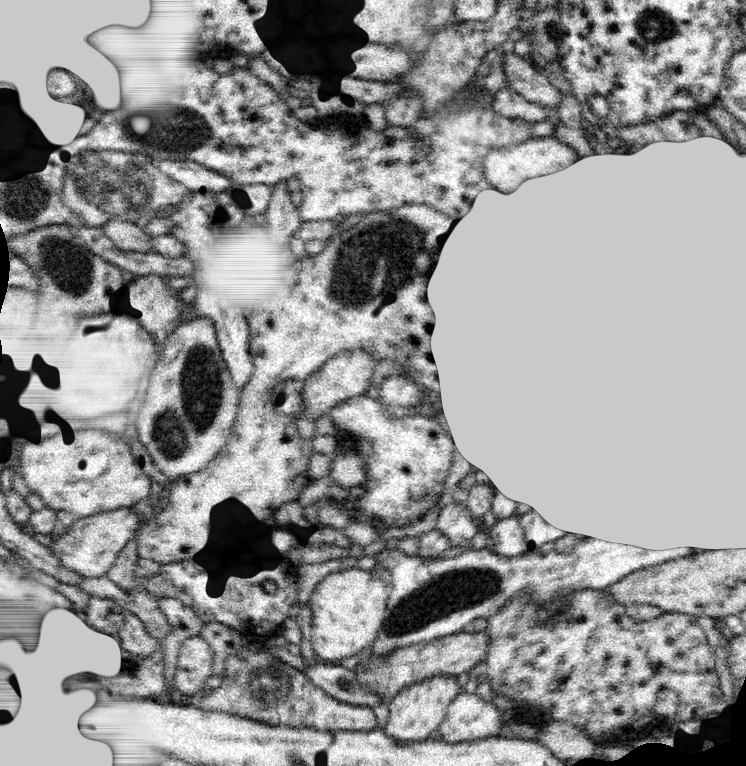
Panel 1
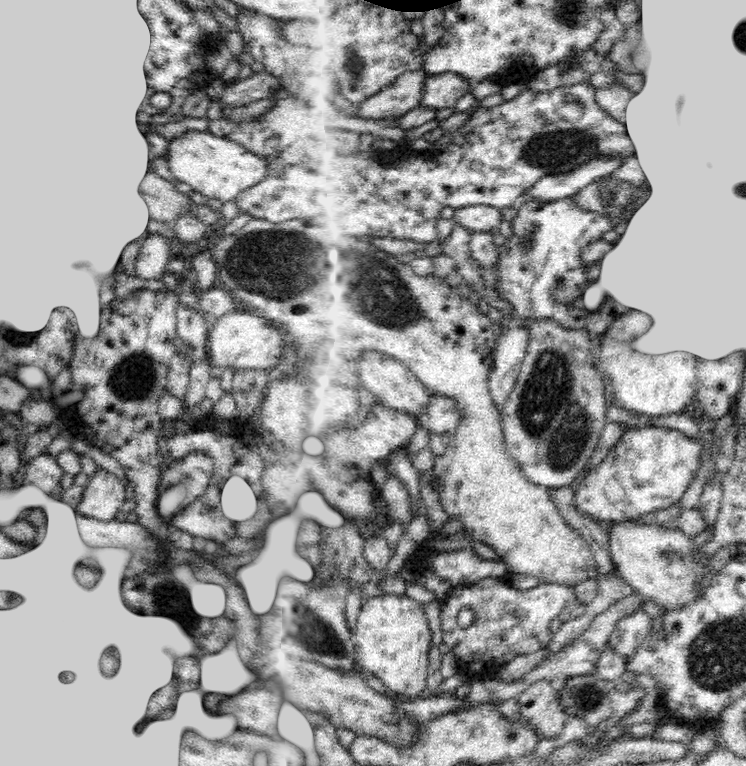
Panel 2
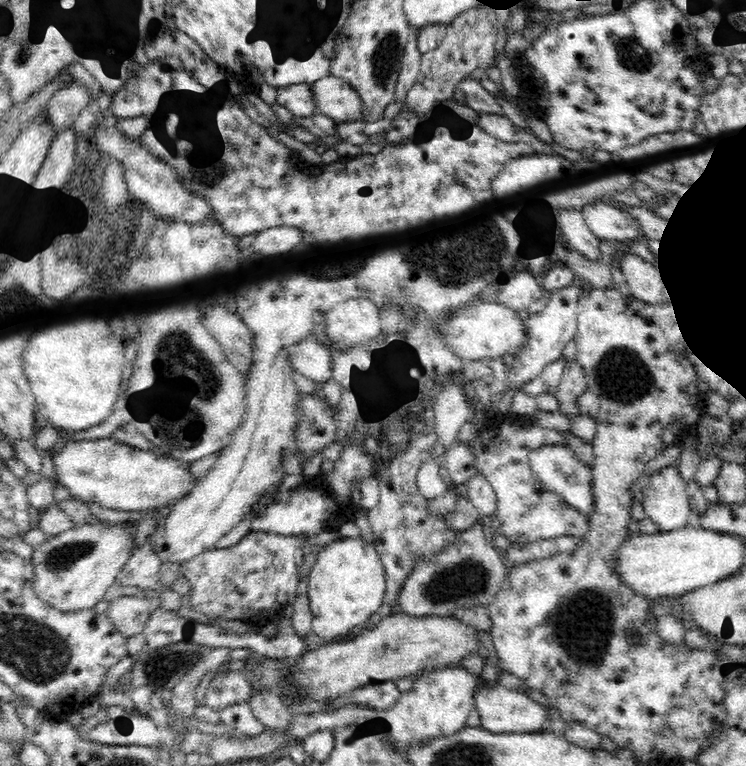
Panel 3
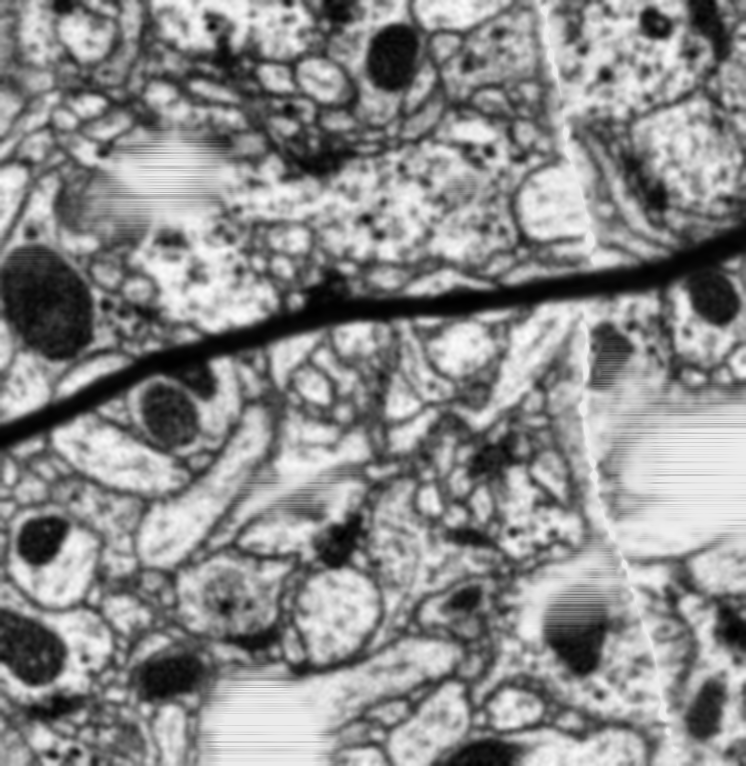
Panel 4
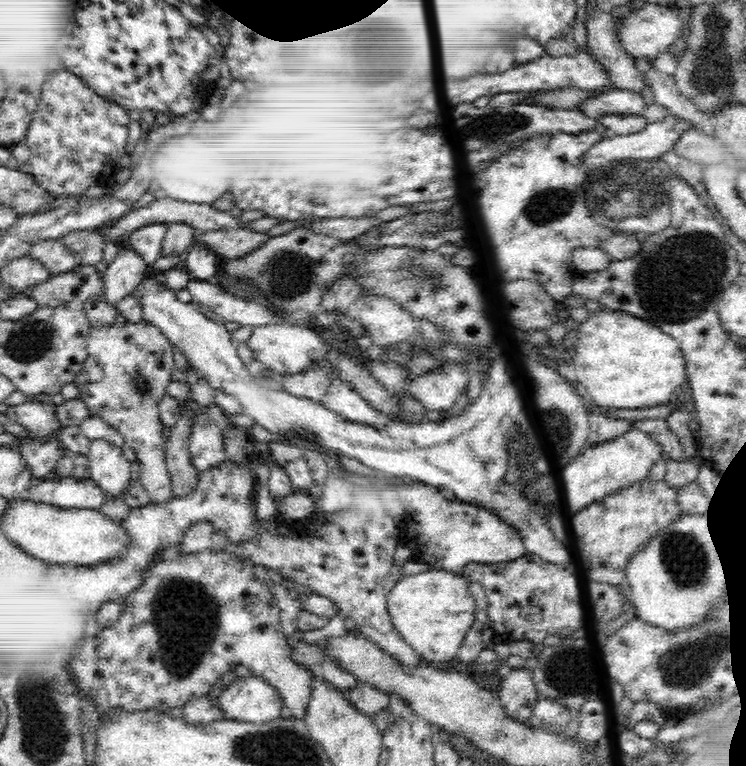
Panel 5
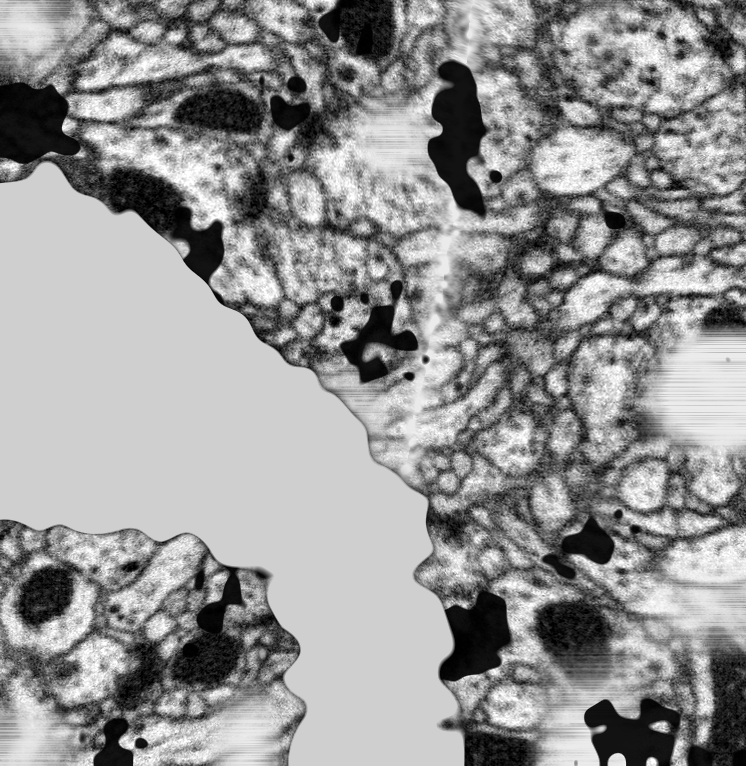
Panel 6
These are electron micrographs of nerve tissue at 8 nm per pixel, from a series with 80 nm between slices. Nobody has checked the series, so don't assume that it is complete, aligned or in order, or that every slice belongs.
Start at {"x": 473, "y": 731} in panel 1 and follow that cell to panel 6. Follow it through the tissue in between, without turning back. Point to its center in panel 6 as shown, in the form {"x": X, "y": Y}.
{"x": 515, "y": 706}

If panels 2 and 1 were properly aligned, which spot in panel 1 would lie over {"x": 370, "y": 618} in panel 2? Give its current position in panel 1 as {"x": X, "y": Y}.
{"x": 369, "y": 593}

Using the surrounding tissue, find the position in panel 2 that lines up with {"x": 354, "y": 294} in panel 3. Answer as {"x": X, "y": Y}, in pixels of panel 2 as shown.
{"x": 379, "y": 343}

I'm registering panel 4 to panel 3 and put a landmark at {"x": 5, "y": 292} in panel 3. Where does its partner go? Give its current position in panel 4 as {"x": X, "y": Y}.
{"x": 24, "y": 252}

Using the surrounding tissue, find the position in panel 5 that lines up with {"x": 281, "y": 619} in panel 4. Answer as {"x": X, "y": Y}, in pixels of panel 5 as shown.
{"x": 479, "y": 619}

